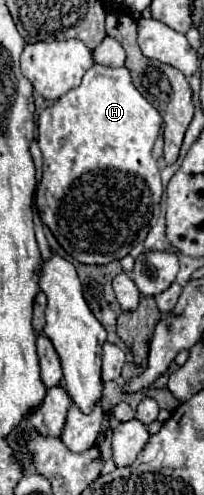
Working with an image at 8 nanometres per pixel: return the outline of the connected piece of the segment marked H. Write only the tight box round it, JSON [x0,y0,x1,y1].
[36,67,162,265]

